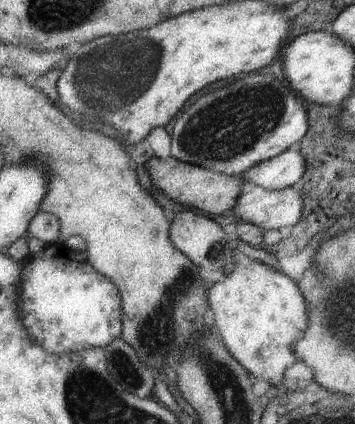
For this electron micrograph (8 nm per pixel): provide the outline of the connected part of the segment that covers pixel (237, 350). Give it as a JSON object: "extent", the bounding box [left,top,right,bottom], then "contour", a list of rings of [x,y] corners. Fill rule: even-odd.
{"extent":[205,261,307,387],"contour":[[[237,261],[232,262],[225,269],[225,278],[221,282],[211,282],[205,292],[205,300],[208,307],[208,320],[219,331],[223,345],[233,359],[237,360],[254,377],[254,380],[263,378],[272,386],[287,387],[288,384],[283,380],[282,373],[285,368],[298,360],[290,350],[290,345],[300,340],[299,336],[303,337],[303,328],[307,322],[306,305],[298,290],[298,284],[295,284],[289,276],[277,272],[260,261],[253,261],[251,266],[244,266]]]}

